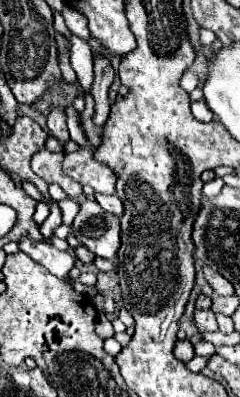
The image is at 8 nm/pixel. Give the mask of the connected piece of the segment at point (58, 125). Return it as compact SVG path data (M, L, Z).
M54 109L50 115L48 115L48 131L54 139L58 139L62 145L70 139L68 135L68 129L66 129L66 115L64 115L64 109Z

